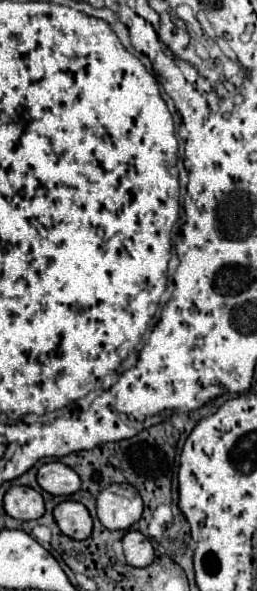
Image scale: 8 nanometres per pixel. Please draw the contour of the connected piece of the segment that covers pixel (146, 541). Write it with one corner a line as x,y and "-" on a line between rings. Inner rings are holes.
139,531
125,533
123,549
125,549
127,563
133,567
147,567
155,559
155,549
153,549
151,539

